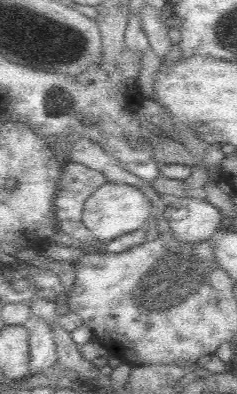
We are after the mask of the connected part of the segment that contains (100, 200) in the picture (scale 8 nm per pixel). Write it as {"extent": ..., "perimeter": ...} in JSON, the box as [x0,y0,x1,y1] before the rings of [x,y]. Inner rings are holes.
{"extent":[83,182,157,242],"perimeter":[[[105,182],[101,184],[85,202],[83,208],[83,224],[93,232],[97,242],[111,242],[123,234],[147,228],[147,220],[151,214],[157,212],[153,202],[143,194],[143,190],[129,186],[129,184],[113,184]]]}

